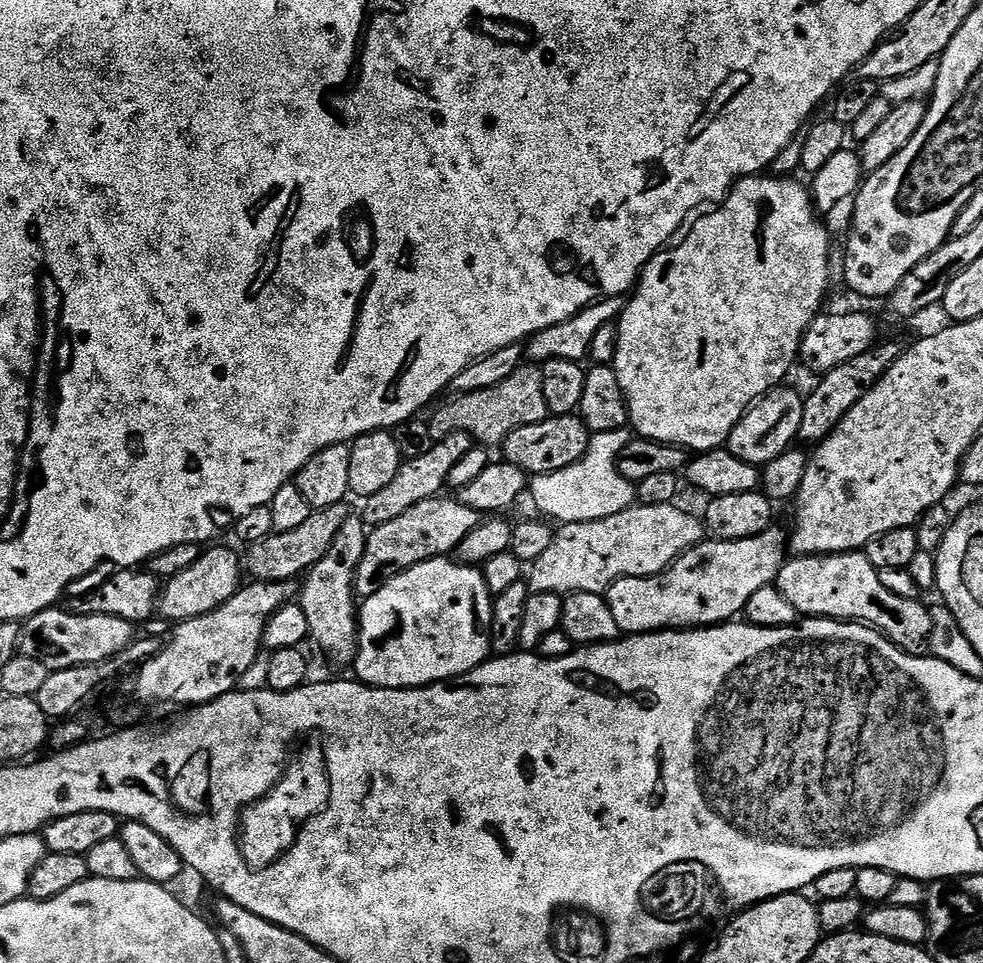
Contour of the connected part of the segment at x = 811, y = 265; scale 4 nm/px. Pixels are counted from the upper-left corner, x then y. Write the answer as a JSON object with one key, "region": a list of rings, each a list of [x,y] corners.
{"region":[[[770,174],[744,176],[737,180],[735,184],[739,191],[735,194],[729,192],[719,206],[705,211],[701,220],[693,219],[687,229],[688,237],[677,248],[669,247],[652,257],[635,285],[634,295],[631,297],[633,300],[629,299],[625,303],[624,311],[618,317],[620,333],[614,367],[618,386],[622,386],[622,394],[628,403],[628,418],[637,437],[657,440],[659,444],[675,444],[677,448],[683,448],[692,454],[711,452],[714,448],[727,445],[728,435],[732,433],[734,426],[738,426],[748,409],[761,396],[783,385],[787,381],[784,379],[787,378],[792,363],[797,363],[804,332],[811,326],[812,320],[821,314],[824,295],[828,292],[828,232],[819,220],[821,217],[805,185],[803,188],[798,181],[792,180],[796,178],[768,175]]]}

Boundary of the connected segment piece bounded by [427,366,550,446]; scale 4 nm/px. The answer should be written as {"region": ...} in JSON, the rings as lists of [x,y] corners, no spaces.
{"region":[[[522,366],[518,370],[514,370],[514,374],[510,374],[510,378],[506,378],[506,382],[498,382],[498,386],[490,386],[486,390],[474,390],[473,392],[461,392],[451,397],[432,417],[427,421],[430,426],[430,434],[434,434],[434,438],[441,440],[455,432],[465,432],[472,436],[473,441],[479,442],[484,446],[503,445],[504,439],[510,434],[514,434],[514,430],[518,430],[518,426],[534,426],[534,422],[542,422],[547,420],[550,413],[546,406],[546,393],[542,390],[542,374],[540,368],[536,366]]]}

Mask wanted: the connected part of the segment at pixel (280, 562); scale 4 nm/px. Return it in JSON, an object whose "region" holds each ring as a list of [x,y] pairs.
{"region":[[[347,503],[335,504],[329,508],[321,508],[313,511],[310,518],[306,518],[306,522],[302,522],[302,526],[298,526],[298,530],[290,530],[289,532],[273,532],[271,536],[267,536],[262,542],[251,545],[246,552],[246,572],[248,572],[253,581],[263,582],[266,584],[281,584],[283,580],[296,580],[303,577],[310,569],[312,569],[319,560],[324,557],[326,550],[330,550],[330,546],[338,534],[342,530],[342,524],[346,522],[350,515],[350,509]]]}

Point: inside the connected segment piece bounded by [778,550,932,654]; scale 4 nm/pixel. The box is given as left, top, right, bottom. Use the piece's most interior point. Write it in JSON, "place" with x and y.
{"place":[844,587]}

